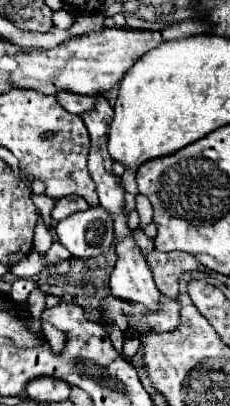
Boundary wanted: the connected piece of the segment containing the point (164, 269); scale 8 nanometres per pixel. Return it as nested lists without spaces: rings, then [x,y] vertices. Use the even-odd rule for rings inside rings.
[[[151,252],[147,256],[147,264],[153,270],[155,276],[155,284],[157,288],[169,296],[175,298],[177,296],[177,280],[185,270],[205,270],[191,254],[187,252]]]

